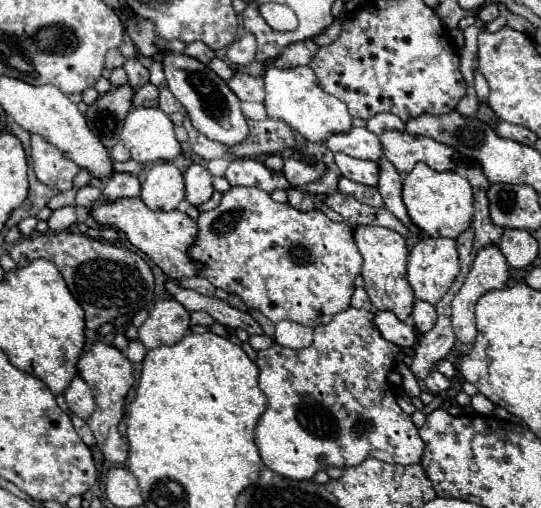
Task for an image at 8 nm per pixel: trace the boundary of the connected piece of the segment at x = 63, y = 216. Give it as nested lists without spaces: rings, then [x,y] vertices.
[[[64,206],[64,208],[58,208],[58,210],[52,212],[52,216],[48,220],[48,226],[50,226],[50,230],[66,230],[74,222],[76,222],[74,206]]]

